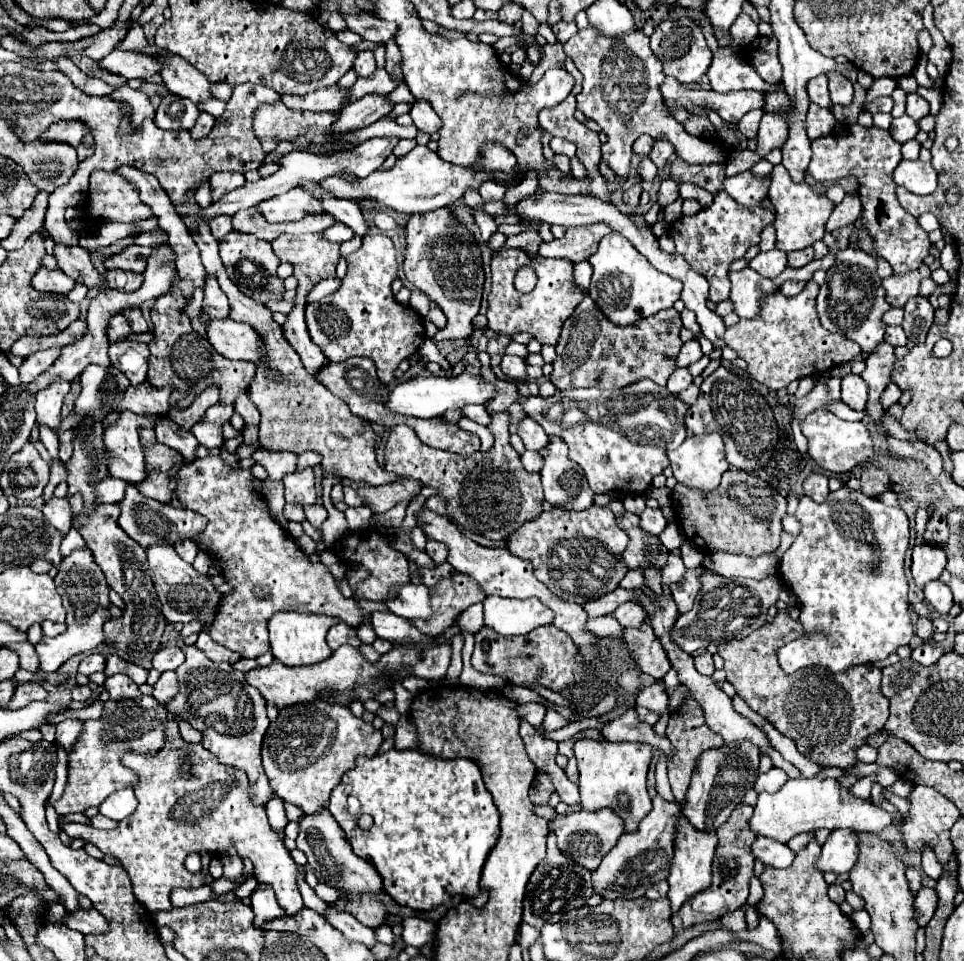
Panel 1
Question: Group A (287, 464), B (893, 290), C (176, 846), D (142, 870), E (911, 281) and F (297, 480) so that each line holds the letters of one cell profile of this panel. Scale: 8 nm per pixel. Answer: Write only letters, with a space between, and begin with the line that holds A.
A
B E
C D
F

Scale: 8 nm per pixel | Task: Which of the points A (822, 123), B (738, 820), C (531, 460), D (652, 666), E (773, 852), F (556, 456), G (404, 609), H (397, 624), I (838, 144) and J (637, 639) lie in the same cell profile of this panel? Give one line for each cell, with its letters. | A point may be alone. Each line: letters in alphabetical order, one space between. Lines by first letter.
A
B
C
D J
E
F
G
H
I

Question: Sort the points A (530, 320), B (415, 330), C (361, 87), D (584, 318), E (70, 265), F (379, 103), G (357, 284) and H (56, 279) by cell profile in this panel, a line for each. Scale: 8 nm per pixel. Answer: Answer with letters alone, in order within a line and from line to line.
A
B G
C
D
E
F
H

